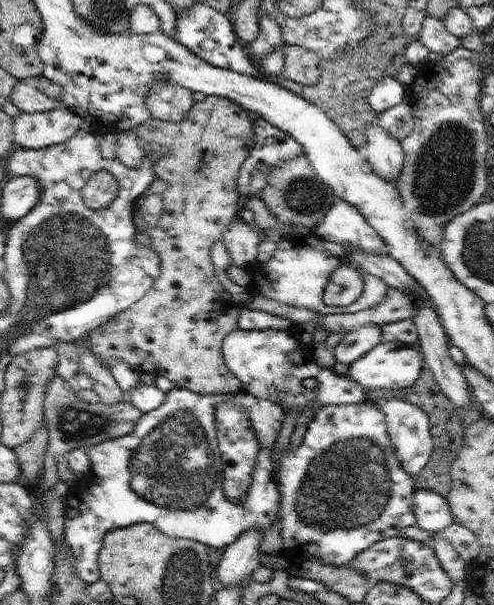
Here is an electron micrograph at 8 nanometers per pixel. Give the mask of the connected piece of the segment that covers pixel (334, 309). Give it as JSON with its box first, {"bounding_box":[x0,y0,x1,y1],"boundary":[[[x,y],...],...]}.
{"bounding_box":[245,233,389,314],"boundary":[[[313,233],[306,238],[287,237],[278,243],[274,255],[267,262],[253,262],[247,265],[245,271],[251,276],[248,293],[255,293],[279,303],[285,303],[289,307],[309,307],[320,314],[330,313],[355,313],[363,309],[369,309],[385,301],[389,292],[389,287],[385,281],[373,276],[368,278],[367,291],[357,298],[347,307],[325,305],[323,303],[323,293],[327,283],[332,279],[334,272],[340,269],[341,265],[353,265],[359,267],[357,263],[348,257],[348,253],[343,246],[337,243],[324,241]]]}

